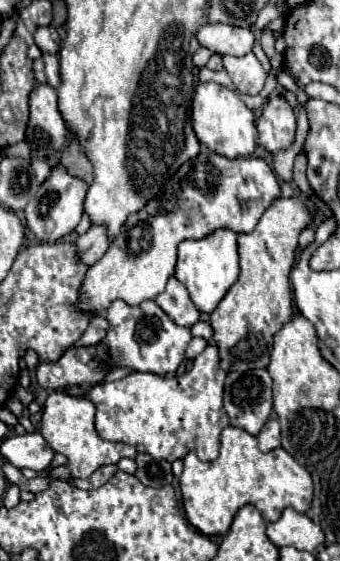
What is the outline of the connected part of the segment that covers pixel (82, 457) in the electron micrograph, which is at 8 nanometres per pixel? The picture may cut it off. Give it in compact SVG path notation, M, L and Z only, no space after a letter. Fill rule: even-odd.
M51 393L45 401L41 435L55 453L67 457L67 467L71 469L71 475L79 479L87 479L99 467L117 463L121 457L135 457L137 453L131 445L103 441L93 427L93 417L95 417L95 405L89 399L75 399L67 393Z

